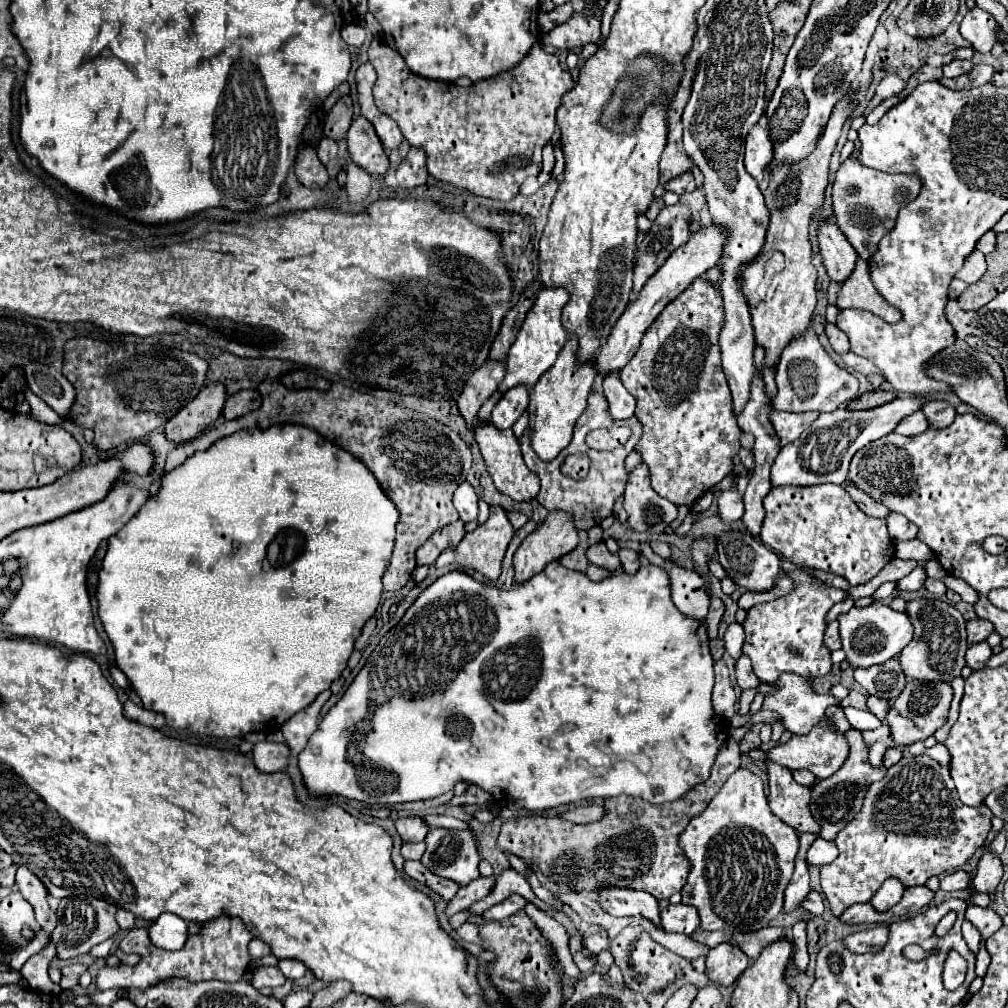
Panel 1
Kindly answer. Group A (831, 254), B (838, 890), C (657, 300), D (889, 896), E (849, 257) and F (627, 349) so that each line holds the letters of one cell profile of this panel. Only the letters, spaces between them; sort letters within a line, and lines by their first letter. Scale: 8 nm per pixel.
A E
B
C F
D

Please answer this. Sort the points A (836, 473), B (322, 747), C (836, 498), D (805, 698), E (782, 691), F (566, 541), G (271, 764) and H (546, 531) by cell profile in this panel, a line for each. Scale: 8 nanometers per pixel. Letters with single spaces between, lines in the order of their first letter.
A
B
C
D E
F H
G

